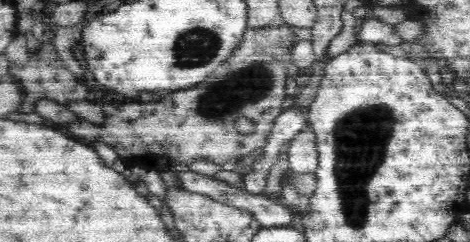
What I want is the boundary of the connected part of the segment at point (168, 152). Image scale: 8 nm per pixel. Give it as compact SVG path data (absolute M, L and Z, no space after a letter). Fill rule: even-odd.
M279 25L270 29L247 29L240 44L226 61L217 67L208 80L196 84L191 88L184 88L175 92L166 93L159 102L131 103L125 101L121 107L112 107L104 104L101 107L106 113L103 124L93 124L88 120L61 126L69 135L77 135L90 143L90 148L96 152L104 166L112 168L114 162L121 158L124 162L137 158L137 163L146 169L155 169L157 172L172 171L175 164L189 165L196 158L206 158L219 165L233 161L236 157L248 155L264 143L272 121L282 113L282 104L286 101L284 93L286 87L286 68L291 63L291 54L284 50L284 44L293 35L290 28ZM238 117L247 117L255 122L254 131L250 134L240 134L236 131L234 121Z

